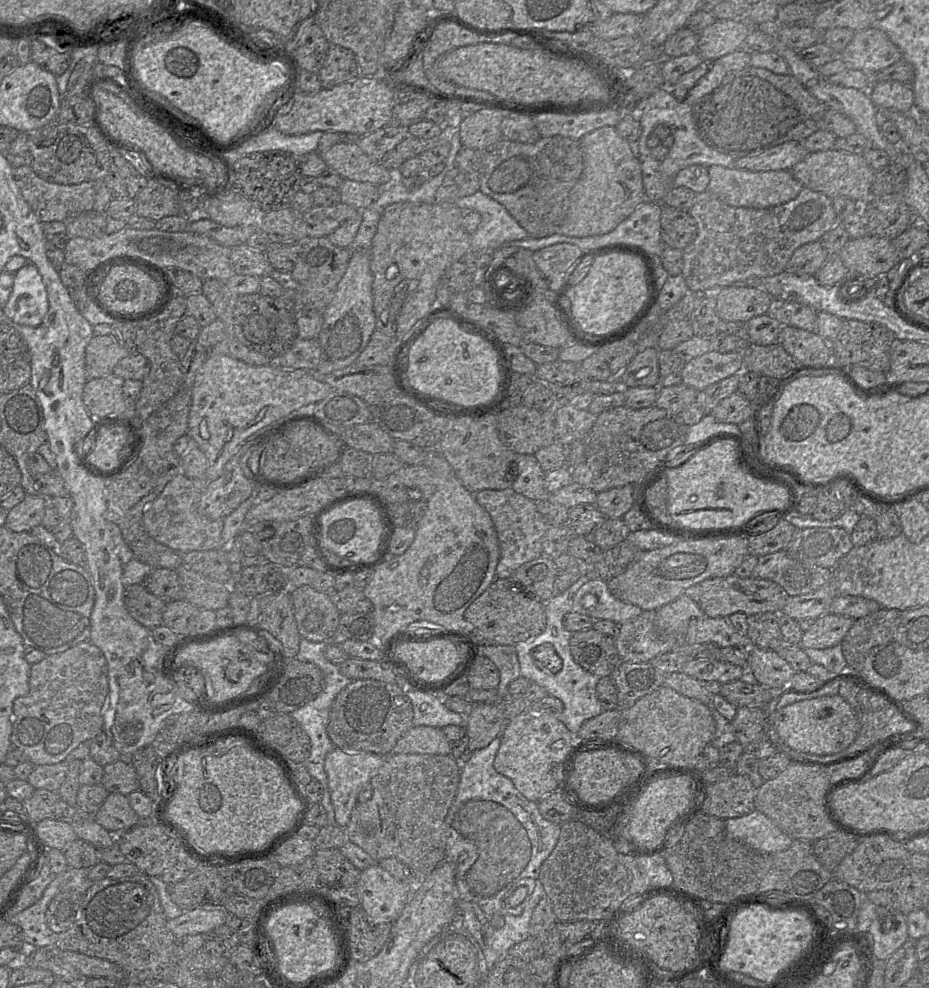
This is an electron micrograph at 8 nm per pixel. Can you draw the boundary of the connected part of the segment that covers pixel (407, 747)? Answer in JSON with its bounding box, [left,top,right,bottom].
[392,726,451,755]

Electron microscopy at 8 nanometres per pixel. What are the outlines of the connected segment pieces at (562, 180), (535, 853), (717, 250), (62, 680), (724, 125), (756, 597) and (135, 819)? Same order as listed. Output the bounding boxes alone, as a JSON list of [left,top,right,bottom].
[[478,136,583,238],[444,737,561,970],[682,187,838,294],[11,641,109,766],[692,66,826,158],[683,574,789,618],[94,792,140,834]]

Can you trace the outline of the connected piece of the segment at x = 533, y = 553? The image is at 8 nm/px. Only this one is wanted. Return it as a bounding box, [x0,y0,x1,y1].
[475,487,548,578]

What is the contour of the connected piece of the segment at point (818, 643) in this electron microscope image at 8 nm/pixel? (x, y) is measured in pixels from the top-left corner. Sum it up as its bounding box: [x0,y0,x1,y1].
[800,613,854,649]

